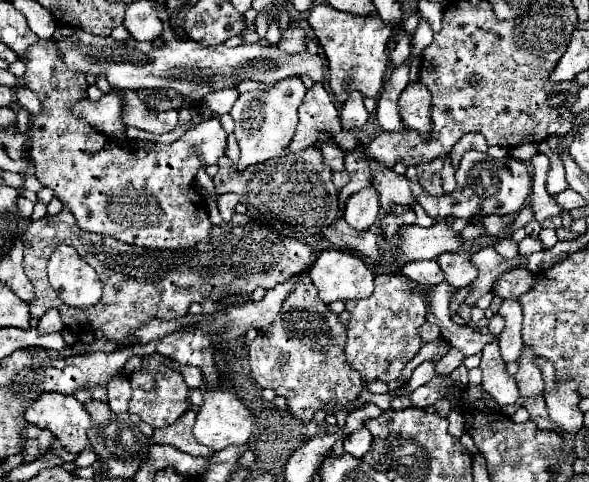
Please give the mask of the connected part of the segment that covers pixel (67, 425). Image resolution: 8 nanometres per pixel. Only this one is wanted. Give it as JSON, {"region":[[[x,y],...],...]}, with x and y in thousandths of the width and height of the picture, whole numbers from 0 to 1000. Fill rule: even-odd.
{"region":[[[75,813],[51,846],[44,846],[41,867],[51,880],[81,888],[95,900],[115,938],[156,934],[146,892],[153,888],[153,863],[143,842],[119,817]]]}

